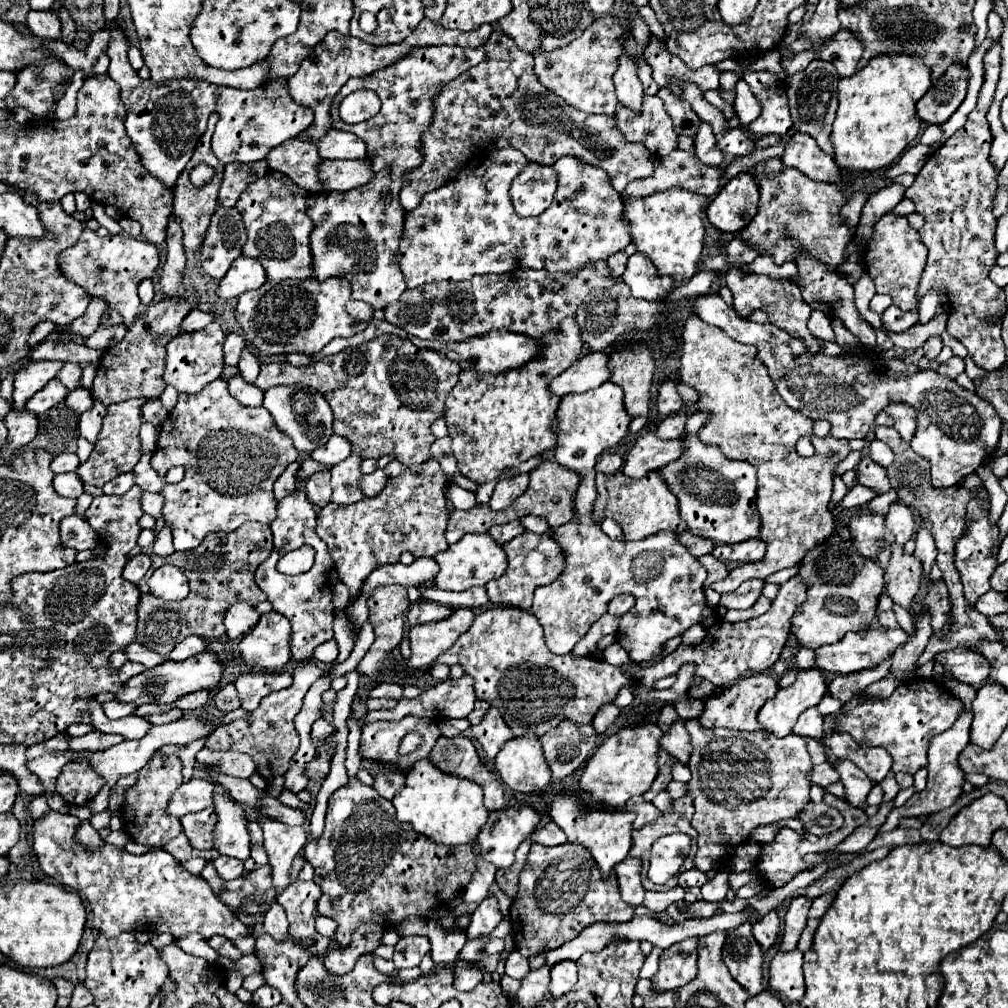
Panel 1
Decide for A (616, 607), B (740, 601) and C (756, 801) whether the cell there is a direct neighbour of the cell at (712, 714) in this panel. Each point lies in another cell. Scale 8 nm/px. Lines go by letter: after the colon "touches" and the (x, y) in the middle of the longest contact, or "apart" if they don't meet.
A: apart
B: apart
C: touches (726, 727)

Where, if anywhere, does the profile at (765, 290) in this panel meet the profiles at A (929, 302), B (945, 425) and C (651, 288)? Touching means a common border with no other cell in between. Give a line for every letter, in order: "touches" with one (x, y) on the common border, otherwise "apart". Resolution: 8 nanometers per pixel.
A: apart
B: touches (794, 336)
C: apart

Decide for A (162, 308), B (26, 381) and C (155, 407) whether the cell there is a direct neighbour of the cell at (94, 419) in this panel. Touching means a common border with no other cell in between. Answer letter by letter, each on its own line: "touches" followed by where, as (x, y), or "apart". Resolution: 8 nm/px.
A: touches (99, 400)
B: apart
C: apart

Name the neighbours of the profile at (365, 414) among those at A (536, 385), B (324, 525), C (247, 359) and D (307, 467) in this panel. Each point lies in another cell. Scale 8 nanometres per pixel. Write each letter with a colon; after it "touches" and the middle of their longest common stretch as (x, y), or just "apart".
A: touches (448, 393)
B: touches (416, 468)
C: touches (258, 374)
D: apart

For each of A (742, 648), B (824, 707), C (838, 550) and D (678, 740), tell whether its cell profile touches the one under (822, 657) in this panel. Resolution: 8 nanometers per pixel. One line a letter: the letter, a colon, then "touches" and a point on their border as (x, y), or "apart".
A: apart
B: apart
C: touches (843, 637)
D: apart

